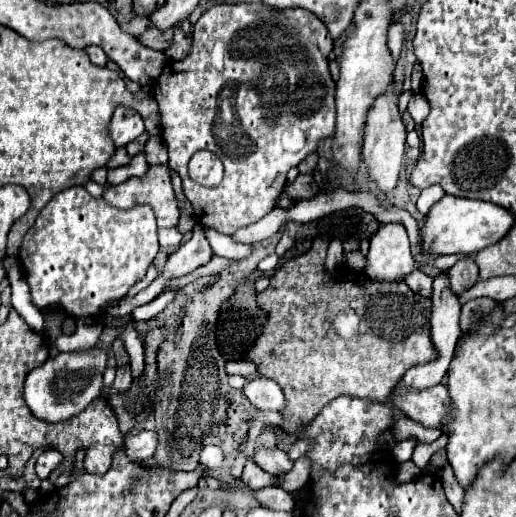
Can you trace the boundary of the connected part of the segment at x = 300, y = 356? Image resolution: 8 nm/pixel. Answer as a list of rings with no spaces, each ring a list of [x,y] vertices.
[[[316,238],[306,254],[292,258],[278,268],[270,278],[268,290],[258,294],[258,306],[268,314],[268,322],[254,342],[254,348],[248,352],[248,360],[256,362],[258,372],[282,388],[286,396],[282,430],[288,434],[300,434],[304,426],[308,426],[320,410],[338,396],[352,396],[366,402],[388,402],[392,390],[400,384],[400,378],[408,368],[436,358],[436,346],[432,346],[430,338],[430,298],[414,294],[404,282],[372,282],[362,272],[354,274],[348,266],[338,266],[332,272],[326,272],[326,248],[326,238]]]

